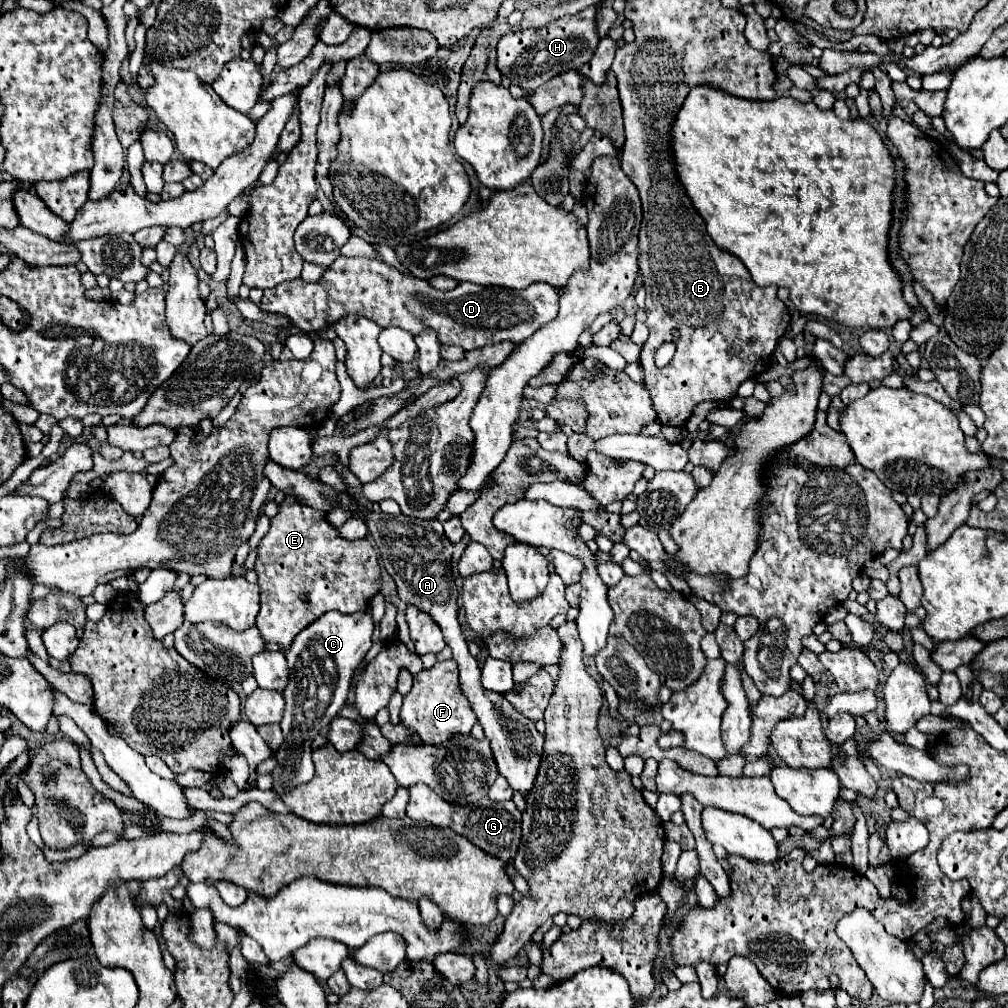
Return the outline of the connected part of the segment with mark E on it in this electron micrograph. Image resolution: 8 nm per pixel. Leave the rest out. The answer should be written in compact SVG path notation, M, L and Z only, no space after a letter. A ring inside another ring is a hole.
M289 495L279 505L279 513L271 519L271 529L265 539L261 539L257 551L259 555L255 561L255 573L257 583L261 587L261 611L257 615L257 629L261 631L261 637L265 641L279 643L285 651L291 647L295 635L301 633L313 621L317 621L323 613L339 611L345 615L353 615L369 607L371 597L381 591L381 569L375 547L367 539L341 539L337 531L327 523L325 513L305 507ZM301 595L307 595L307 601L301 601Z

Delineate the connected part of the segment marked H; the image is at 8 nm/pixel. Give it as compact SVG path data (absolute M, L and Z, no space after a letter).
M599 5L583 9L581 13L573 17L561 17L541 29L525 29L517 33L507 33L505 37L501 37L499 47L497 47L499 73L509 77L511 83L519 85L523 91L535 91L557 73L583 67L591 59L599 43L597 29L595 29L597 9Z

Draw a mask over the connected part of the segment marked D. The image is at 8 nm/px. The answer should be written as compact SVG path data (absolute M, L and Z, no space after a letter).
M337 257L317 283L295 279L265 291L259 309L287 317L305 333L319 333L345 315L361 315L379 327L401 327L411 335L431 329L441 345L459 345L471 351L487 343L521 343L521 339L557 317L557 301L557 289L547 283L531 283L521 291L459 283L451 291L439 291L429 281L405 275L381 259Z

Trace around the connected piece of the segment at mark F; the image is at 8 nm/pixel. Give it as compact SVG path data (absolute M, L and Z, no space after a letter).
M453 659L437 661L431 669L423 669L413 677L413 689L403 699L401 723L419 733L419 737L425 743L439 745L451 735L469 735L471 727L477 723L477 717L473 715L469 701L465 699L465 695L461 695L457 677L457 661Z

